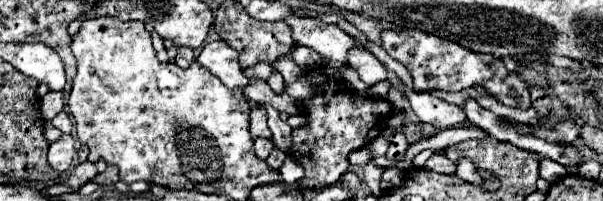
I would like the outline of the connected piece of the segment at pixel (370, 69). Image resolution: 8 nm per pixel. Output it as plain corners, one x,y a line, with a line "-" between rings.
352,48
352,52
348,52
348,60
346,66
354,68
360,76
360,80
364,80
368,86
386,80
386,68
380,60
376,60
366,48

